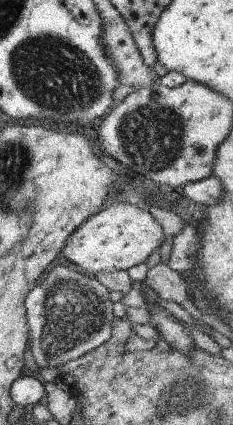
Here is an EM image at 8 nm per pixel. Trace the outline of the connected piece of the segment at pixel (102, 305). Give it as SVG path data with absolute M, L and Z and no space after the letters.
M58 265L27 294L24 306L29 324L29 348L39 368L59 366L80 359L105 344L112 334L113 302L109 290L95 277Z

